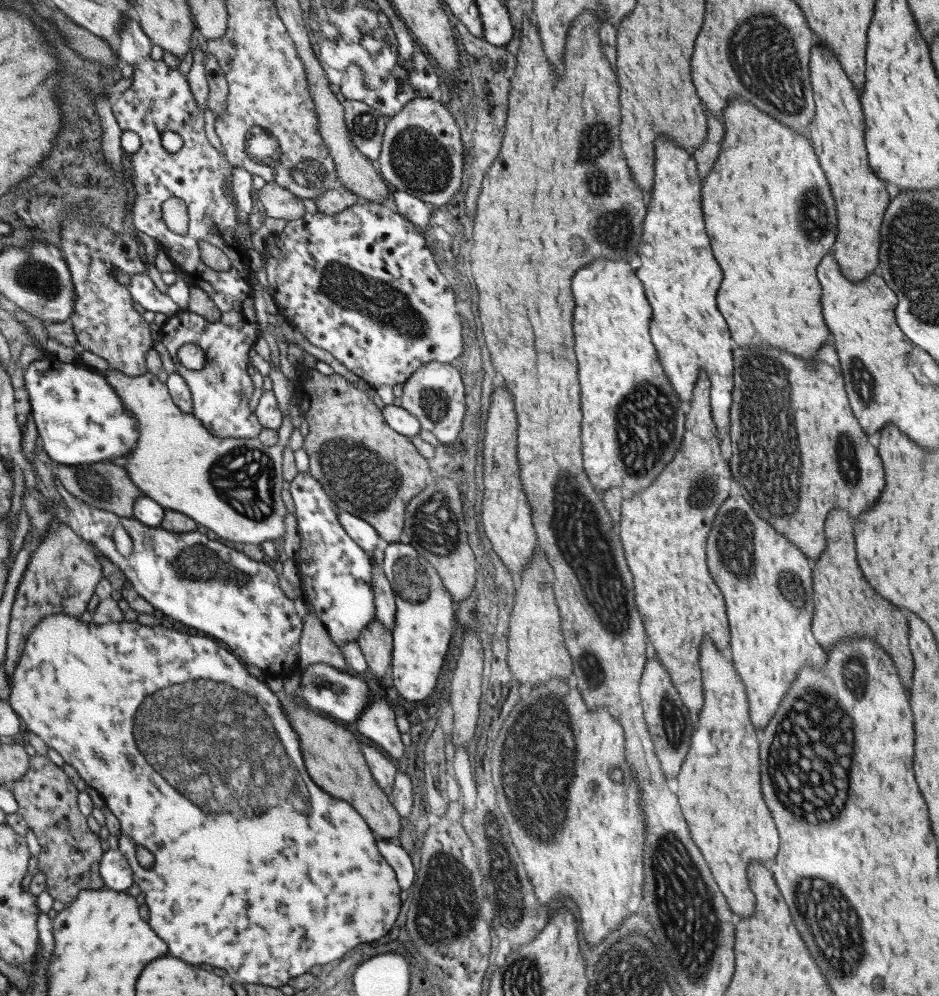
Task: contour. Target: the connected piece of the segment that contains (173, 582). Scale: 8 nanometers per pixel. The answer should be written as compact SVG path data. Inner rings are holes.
M61 490L60 496L77 522L77 529L73 530L76 535L87 544L92 544L96 553L101 553L112 562L131 584L133 591L154 609L215 640L219 647L233 653L243 665L255 665L269 674L289 674L289 670L298 663L301 619L295 614L293 600L287 599L279 589L279 575L262 560L256 561L241 551L229 550L229 546L224 542L213 542L211 536L207 536L207 540L196 530L173 532L161 527L147 527L137 520L119 518L111 512L89 507L80 502L78 495L71 496L64 490ZM117 524L121 525L131 540L131 552L127 556L119 554L111 537Z

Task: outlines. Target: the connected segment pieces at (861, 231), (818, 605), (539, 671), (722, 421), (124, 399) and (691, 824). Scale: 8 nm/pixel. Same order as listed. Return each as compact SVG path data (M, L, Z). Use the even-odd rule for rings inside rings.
M819 46L811 48L809 78L815 112L809 124L809 140L837 204L837 238L833 244L833 258L847 280L861 282L876 270L879 228L889 198L885 192L885 182L877 180L876 173L869 168L863 146L865 123L859 106L859 94L843 72L830 50Z
M831 508L826 516L825 544L827 548L811 563L813 614L811 632L817 644L827 652L831 646L849 636L867 636L878 644L897 666L901 684L909 690L911 684L911 652L907 648L907 622L903 614L891 606L887 600L877 596L855 562L853 534L850 516L840 508Z
M540 549L534 550L530 562L514 577L515 599L508 619L506 666L518 684L543 684L551 677L567 680L572 662L560 631L560 616L552 585L554 574Z
M658 136L654 140L654 183L652 191L646 197L646 213L642 220L641 240L636 248L634 263L635 276L641 281L645 298L652 308L649 322L651 342L655 346L661 368L673 386L677 398L687 404L690 400L694 382L699 371L705 372L710 382L709 400L712 421L717 426L717 438L721 440L727 434L729 426L729 406L731 406L731 352L735 348L729 338L727 324L715 308L715 290L721 282L721 270L711 256L709 240L703 232L703 218L699 208L699 176L693 157L684 148L677 146L667 136Z
M106 369L102 376L116 392L120 401L134 415L138 435L137 444L129 456L120 461L120 466L127 477L143 496L155 500L164 510L168 509L187 516L197 525L208 528L209 534L227 542L260 545L265 540L275 540L283 536L283 518L287 515L281 501L282 452L291 434L291 419L288 414L282 418L277 430L275 445L263 446L256 437L253 438L221 438L213 436L200 420L189 413L181 412L169 396L165 383L161 383L154 374L146 372L141 376L127 376L117 369ZM229 500L237 500L243 504L243 512L237 512Z
M704 636L698 650L700 682L702 683L702 707L698 711L697 724L692 724L691 746L677 774L677 800L681 814L685 816L686 827L691 832L692 841L699 849L703 860L709 867L713 880L727 898L733 914L749 916L755 906L755 898L746 879L746 868L752 862L768 865L777 854L777 832L769 810L765 808L759 792L759 758L757 758L757 736L755 728L747 716L747 701L741 679L725 656L721 656L708 636Z

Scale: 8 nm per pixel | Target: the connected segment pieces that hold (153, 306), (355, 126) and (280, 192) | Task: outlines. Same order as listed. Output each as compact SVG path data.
M146 273L131 274L123 278L131 298L140 304L144 310L161 313L169 317L179 311L175 304L166 294L159 293L155 285Z
M359 100L342 103L344 125L355 148L369 160L375 160L380 153L384 126L390 117L381 115Z
M274 182L265 183L254 193L262 203L265 215L271 218L292 221L297 220L305 212L301 199Z

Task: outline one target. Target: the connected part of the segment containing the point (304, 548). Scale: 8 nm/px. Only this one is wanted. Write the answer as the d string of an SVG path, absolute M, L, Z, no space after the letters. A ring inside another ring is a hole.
M299 472L289 482L293 514L297 523L299 548L294 564L299 572L301 596L308 611L313 611L329 638L341 648L356 640L364 626L372 621L374 602L371 588L371 553L361 550L342 529L337 508L321 484L307 472Z

